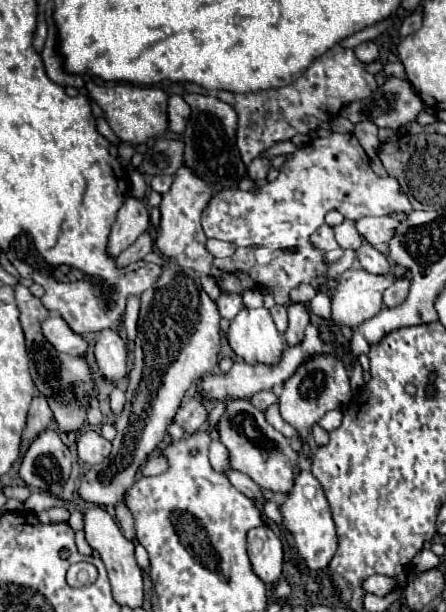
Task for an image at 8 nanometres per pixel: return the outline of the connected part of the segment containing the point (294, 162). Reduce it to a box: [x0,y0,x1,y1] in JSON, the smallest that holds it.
[203,133,413,305]

